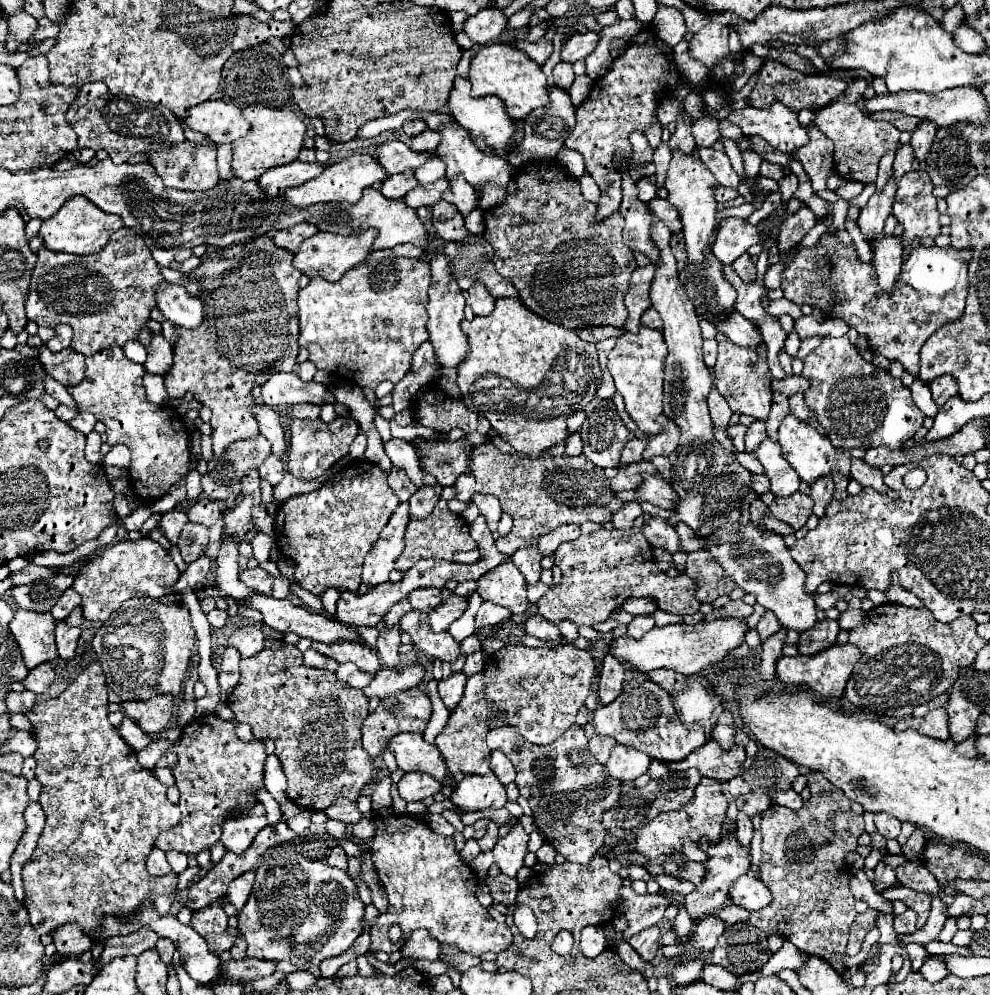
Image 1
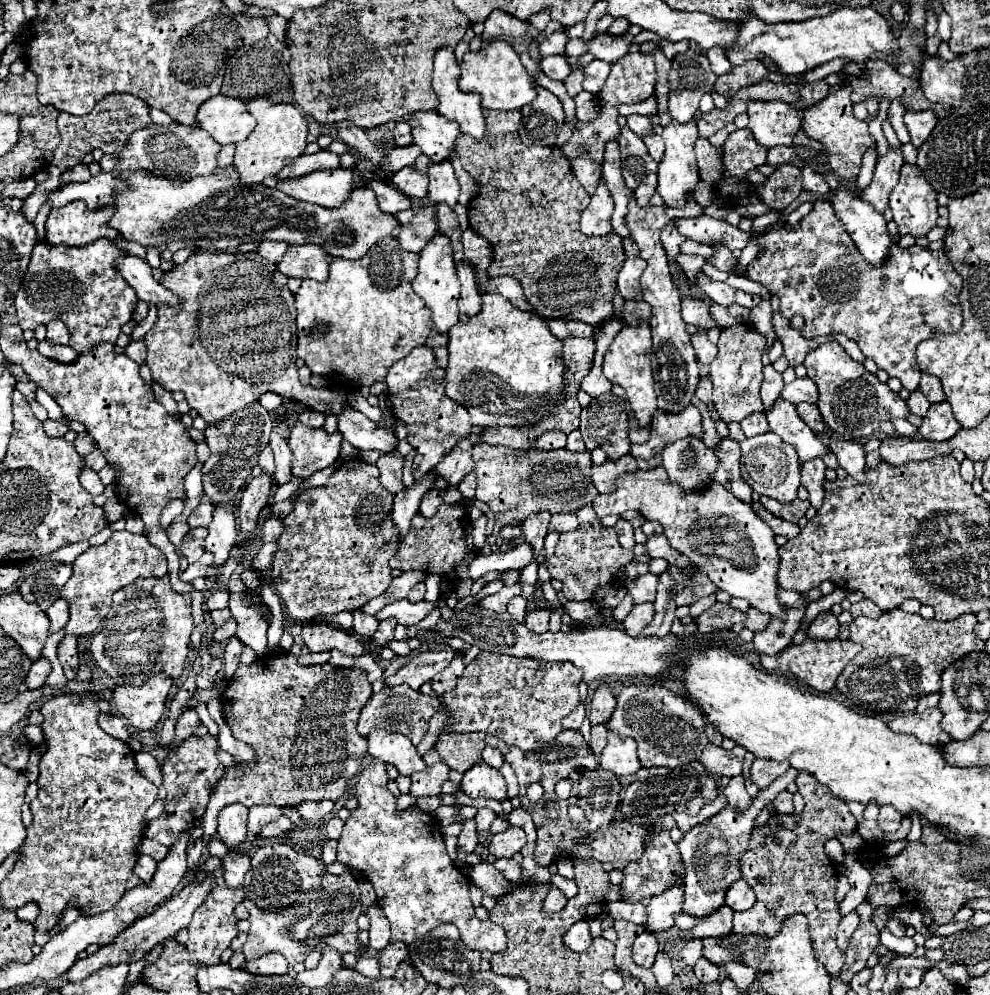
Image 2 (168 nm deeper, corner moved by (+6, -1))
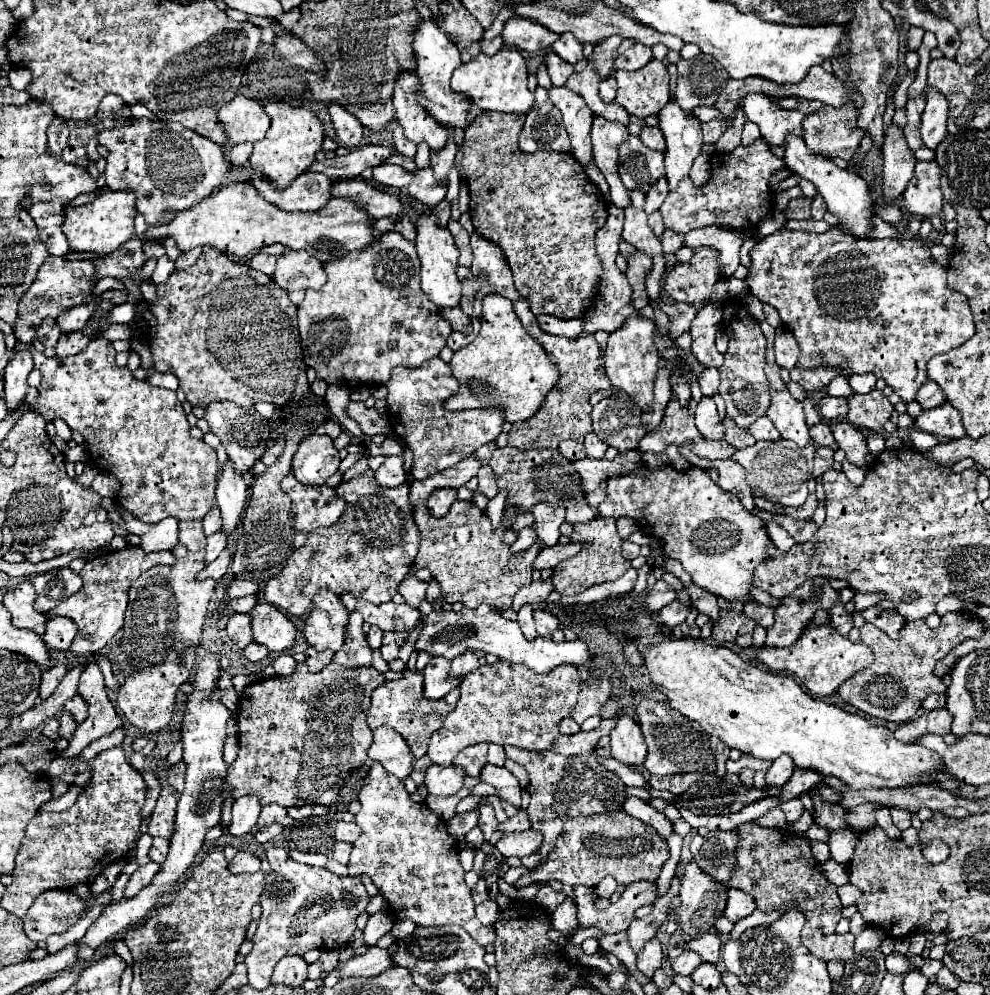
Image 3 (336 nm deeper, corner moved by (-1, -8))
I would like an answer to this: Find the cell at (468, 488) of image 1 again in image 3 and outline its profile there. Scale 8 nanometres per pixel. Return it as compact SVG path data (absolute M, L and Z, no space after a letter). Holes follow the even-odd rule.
M486 464L480 468L478 472L478 490L480 494L488 496L488 498L494 498L498 494L498 486L496 486L496 478L494 478L494 472L492 468Z

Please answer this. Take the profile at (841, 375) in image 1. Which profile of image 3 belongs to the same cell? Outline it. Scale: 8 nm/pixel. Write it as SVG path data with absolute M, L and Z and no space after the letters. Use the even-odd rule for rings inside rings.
M872 390L868 394L852 394L848 400L848 416L846 420L862 430L870 432L882 432L884 424L888 422L890 414L894 412L894 406L890 400L880 392Z

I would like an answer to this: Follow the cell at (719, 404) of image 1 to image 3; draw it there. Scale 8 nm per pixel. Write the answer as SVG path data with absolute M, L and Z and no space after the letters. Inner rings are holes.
M706 368L700 376L698 376L698 384L702 388L702 394L712 398L718 392L718 370L714 368Z

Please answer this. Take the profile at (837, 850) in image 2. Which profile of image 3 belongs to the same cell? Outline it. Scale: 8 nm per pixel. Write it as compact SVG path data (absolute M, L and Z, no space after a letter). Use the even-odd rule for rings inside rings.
M812 842L812 854L814 854L814 858L818 862L826 862L826 860L832 858L830 856L830 848L828 848L826 842Z

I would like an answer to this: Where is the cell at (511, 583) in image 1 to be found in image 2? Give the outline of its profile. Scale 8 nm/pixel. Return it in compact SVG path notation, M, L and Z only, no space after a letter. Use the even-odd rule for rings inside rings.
M515 597L509 601L509 615L519 623L523 623L523 619L525 619L525 613L527 613L525 605L527 605L527 601L523 597Z

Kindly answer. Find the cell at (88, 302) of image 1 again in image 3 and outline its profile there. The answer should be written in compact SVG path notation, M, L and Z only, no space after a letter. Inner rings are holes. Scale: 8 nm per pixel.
M48 256L44 264L38 270L38 276L34 284L26 290L26 294L20 298L18 304L18 322L14 328L16 340L20 342L32 342L36 338L36 330L44 318L58 318L62 312L80 306L98 302L98 310L92 314L92 320L98 320L98 328L92 334L92 338L98 338L104 328L110 326L108 312L114 308L114 302L110 298L104 298L104 294L94 294L94 278L96 278L96 266L92 260L66 260Z

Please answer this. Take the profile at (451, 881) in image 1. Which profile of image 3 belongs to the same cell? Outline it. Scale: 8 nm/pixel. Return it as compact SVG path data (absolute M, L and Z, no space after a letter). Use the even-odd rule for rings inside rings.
M374 762L368 776L364 778L364 786L358 792L358 800L362 810L356 814L356 824L362 828L360 838L352 844L352 854L348 862L348 874L368 874L372 882L378 886L380 894L388 900L392 916L396 922L412 920L416 926L446 926L458 924L462 926L480 946L488 946L496 940L496 934L482 926L476 918L476 904L472 900L472 890L464 882L464 870L458 862L458 848L454 848L454 838L446 832L444 820L436 816L426 804L418 804L410 800L410 794L402 786L402 782L384 770L380 762Z

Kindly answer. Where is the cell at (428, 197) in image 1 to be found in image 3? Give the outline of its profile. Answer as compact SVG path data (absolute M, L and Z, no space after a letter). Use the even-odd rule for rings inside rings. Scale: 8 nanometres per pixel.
M362 178L354 180L340 180L332 188L332 196L350 196L356 198L360 206L368 210L370 216L378 218L398 218L404 212L404 206L398 196L388 194L370 182L364 182Z

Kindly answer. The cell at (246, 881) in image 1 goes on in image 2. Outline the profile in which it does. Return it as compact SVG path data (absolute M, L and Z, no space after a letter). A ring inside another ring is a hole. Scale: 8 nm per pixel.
M227 853L223 857L223 871L225 871L225 881L229 887L241 887L245 873L251 867L249 855L237 855L237 853Z

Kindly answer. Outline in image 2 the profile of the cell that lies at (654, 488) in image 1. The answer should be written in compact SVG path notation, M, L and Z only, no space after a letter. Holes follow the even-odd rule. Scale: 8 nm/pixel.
M657 467L657 469L651 469L651 471L637 469L633 473L619 475L615 479L615 491L597 495L593 499L593 509L595 509L597 517L605 517L605 515L611 515L611 513L621 515L621 513L633 509L633 511L639 511L645 519L659 521L665 529L663 535L669 539L669 545L675 551L679 551L681 555L685 555L687 559L691 559L691 563L695 567L705 571L705 575L721 591L727 591L731 597L747 599L751 603L751 607L759 609L761 613L783 619L785 609L777 601L779 587L777 587L777 581L775 581L775 571L779 569L779 553L777 553L779 547L773 541L775 533L771 531L771 527L763 519L759 519L759 515L753 511L751 505L735 499L735 495L731 495L731 491L727 491L721 483L711 481L703 489L683 491L683 489L679 489L679 485L673 485L669 481L665 467Z

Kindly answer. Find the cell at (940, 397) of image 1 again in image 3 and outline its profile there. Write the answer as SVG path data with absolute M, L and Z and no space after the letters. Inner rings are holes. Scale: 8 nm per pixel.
M926 380L926 382L922 384L922 388L918 390L916 400L920 402L920 406L922 406L924 410L932 410L932 408L942 406L942 404L946 402L946 396L944 396L942 388L940 388L934 380Z

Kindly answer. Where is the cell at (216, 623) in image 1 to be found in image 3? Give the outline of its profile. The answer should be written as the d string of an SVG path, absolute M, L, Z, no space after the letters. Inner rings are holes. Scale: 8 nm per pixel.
M248 614L230 616L230 620L226 624L226 632L238 648L244 648L246 644L250 644L252 642L252 638L250 638L250 616Z

